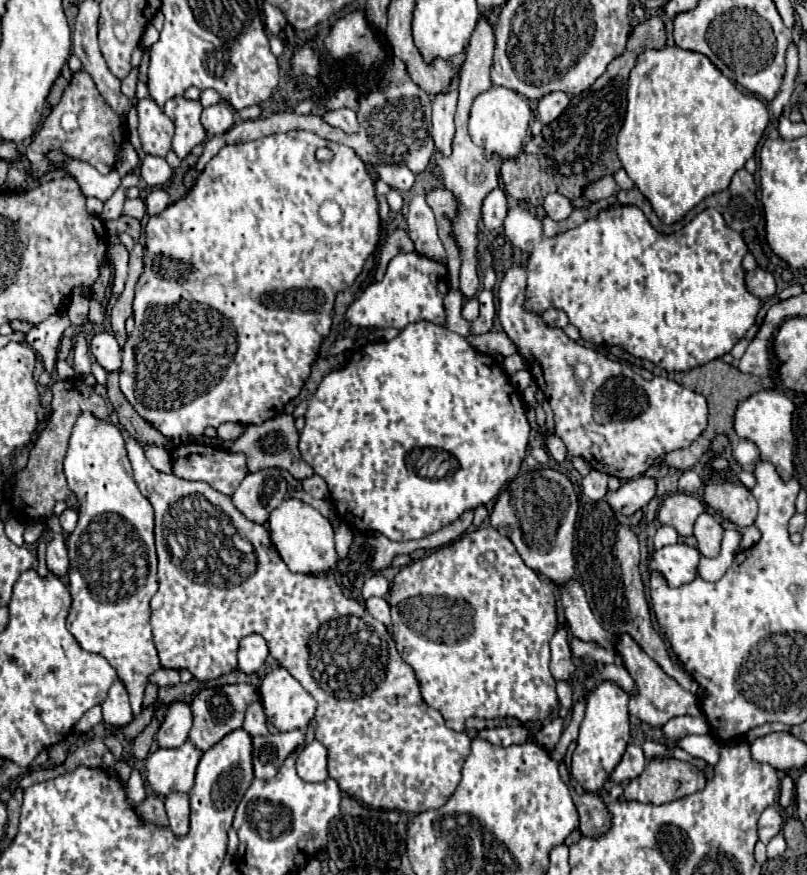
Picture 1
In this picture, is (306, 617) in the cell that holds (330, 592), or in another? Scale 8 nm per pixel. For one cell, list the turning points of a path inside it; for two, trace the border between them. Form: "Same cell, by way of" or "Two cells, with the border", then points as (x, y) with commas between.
Same cell, by way of (320, 593), (300, 606)

